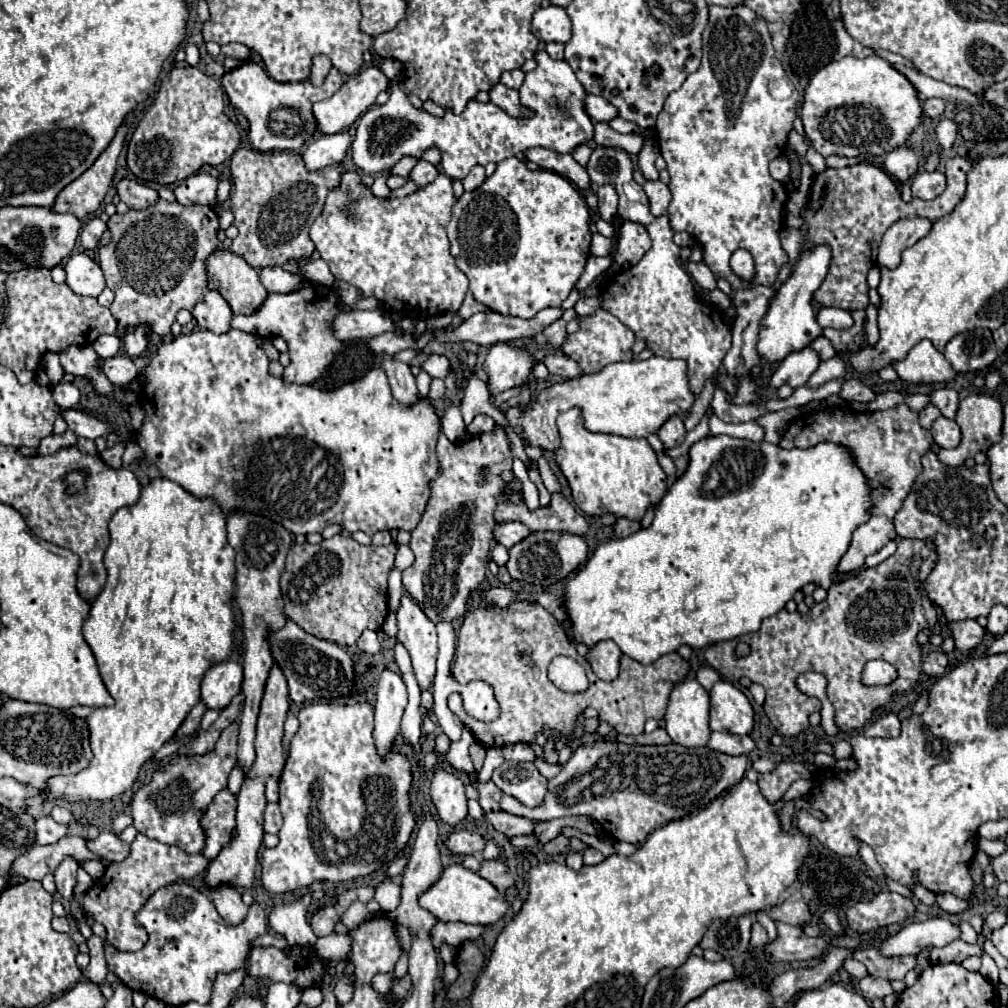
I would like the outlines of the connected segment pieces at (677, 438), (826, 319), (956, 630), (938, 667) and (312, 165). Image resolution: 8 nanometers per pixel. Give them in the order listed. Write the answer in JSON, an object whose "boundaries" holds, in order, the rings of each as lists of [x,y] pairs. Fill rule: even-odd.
{"boundaries":[[[[672,416],[664,422],[664,426],[658,430],[658,438],[664,442],[666,448],[674,448],[680,446],[684,442],[686,436],[686,428],[680,416]]],[[[820,308],[818,324],[822,328],[844,330],[844,328],[850,328],[854,322],[852,322],[850,312],[846,312],[846,310],[840,310],[840,308]]],[[[976,620],[948,622],[946,626],[948,626],[948,630],[950,630],[950,636],[954,638],[956,650],[960,650],[960,652],[974,650],[974,648],[982,642],[982,638],[984,638],[984,634],[986,634],[986,630],[984,630]]],[[[934,650],[930,654],[926,654],[924,662],[922,662],[922,670],[928,674],[928,676],[942,676],[944,670],[948,666],[948,658],[944,652],[940,650]]],[[[338,132],[338,134],[314,138],[308,144],[308,148],[302,152],[306,168],[308,170],[320,170],[328,164],[342,162],[350,144],[352,144],[352,138],[348,132]]]]}

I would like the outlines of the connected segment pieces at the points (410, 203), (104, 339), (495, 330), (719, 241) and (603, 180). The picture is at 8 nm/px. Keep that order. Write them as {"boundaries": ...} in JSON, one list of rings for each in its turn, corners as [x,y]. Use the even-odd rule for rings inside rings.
{"boundaries":[[[[346,172],[340,188],[328,194],[322,214],[310,228],[310,238],[336,280],[356,286],[362,296],[376,296],[386,308],[392,310],[390,313],[456,312],[468,292],[468,278],[456,268],[450,254],[450,242],[446,238],[446,224],[450,222],[454,202],[452,180],[444,174],[438,174],[432,184],[406,198],[376,198],[362,184],[358,172]]],[[[114,334],[114,336],[100,336],[94,344],[92,344],[92,348],[96,350],[96,354],[100,356],[100,358],[112,358],[112,356],[116,356],[118,354],[118,350],[120,350],[120,338]]],[[[544,308],[540,310],[532,320],[522,320],[522,318],[512,318],[512,316],[502,316],[502,314],[496,314],[496,312],[480,312],[480,314],[474,314],[472,318],[464,320],[460,326],[452,328],[452,326],[446,326],[446,328],[436,328],[432,330],[432,338],[438,340],[438,342],[464,342],[464,340],[472,340],[476,344],[482,344],[482,346],[492,346],[496,342],[506,342],[506,340],[516,340],[516,338],[528,338],[528,336],[534,336],[536,334],[536,328],[544,328],[548,326],[550,322],[558,320],[562,316],[562,310],[560,308]]],[[[710,6],[710,16],[708,16],[708,24],[706,24],[706,30],[702,34],[702,50],[704,50],[704,56],[702,56],[702,64],[696,72],[692,72],[686,82],[682,84],[680,90],[672,92],[668,98],[666,98],[666,104],[664,104],[664,110],[658,114],[658,120],[656,120],[656,140],[658,140],[658,146],[660,146],[660,154],[662,158],[666,160],[666,170],[670,172],[670,194],[672,194],[672,200],[670,200],[670,206],[666,210],[668,218],[670,218],[670,226],[674,232],[688,232],[692,238],[696,238],[700,244],[702,244],[702,250],[704,250],[704,264],[712,270],[712,274],[720,280],[724,278],[726,282],[730,282],[732,290],[738,292],[738,290],[748,290],[752,286],[774,286],[776,284],[776,278],[778,278],[778,272],[780,268],[788,262],[788,256],[786,252],[782,250],[780,246],[780,228],[784,224],[784,204],[788,200],[788,194],[786,194],[786,188],[782,182],[770,178],[770,172],[768,172],[768,164],[770,160],[778,158],[784,154],[786,150],[786,140],[788,140],[788,134],[792,130],[792,120],[796,116],[796,102],[800,100],[800,94],[798,90],[794,88],[794,84],[786,78],[784,74],[784,68],[780,64],[780,60],[776,58],[774,54],[774,48],[772,48],[772,40],[770,40],[770,32],[768,32],[768,26],[764,20],[760,20],[760,16],[756,16],[750,8],[746,6],[734,6],[734,8],[720,8],[720,6]],[[736,250],[748,250],[754,258],[754,276],[750,280],[744,280],[740,278],[738,274],[734,274],[732,266],[730,266],[730,258]]],[[[596,146],[592,150],[592,156],[588,160],[588,164],[584,166],[588,176],[590,176],[590,184],[592,186],[606,186],[606,184],[612,184],[618,192],[618,198],[620,198],[620,204],[618,204],[618,214],[624,218],[624,220],[630,220],[630,222],[636,222],[636,224],[642,224],[642,226],[648,226],[654,216],[648,212],[648,198],[642,190],[640,184],[634,182],[632,178],[632,160],[628,158],[628,154],[622,150],[622,148],[606,148],[606,146]]]]}

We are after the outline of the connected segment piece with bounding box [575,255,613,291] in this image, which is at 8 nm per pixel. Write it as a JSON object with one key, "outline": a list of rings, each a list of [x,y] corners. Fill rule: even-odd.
{"outline":[[[610,255],[606,257],[590,256],[575,288],[578,291],[585,290],[599,274],[610,267],[612,261],[613,259]]]}

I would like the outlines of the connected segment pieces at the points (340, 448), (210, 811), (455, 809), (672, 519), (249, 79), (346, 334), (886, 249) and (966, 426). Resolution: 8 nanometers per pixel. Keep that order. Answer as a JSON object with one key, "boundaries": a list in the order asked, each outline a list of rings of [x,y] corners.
{"boundaries":[[[[194,330],[190,334],[180,334],[172,342],[162,344],[152,360],[146,364],[142,376],[144,376],[144,388],[142,388],[142,408],[144,408],[144,422],[136,436],[136,444],[142,448],[144,456],[154,462],[160,470],[160,474],[176,484],[180,484],[184,490],[188,490],[196,498],[212,498],[224,514],[232,512],[244,512],[244,514],[258,514],[264,518],[270,518],[272,522],[282,524],[288,532],[294,536],[304,536],[310,532],[322,532],[330,524],[344,526],[346,532],[362,530],[366,534],[374,534],[378,530],[408,530],[412,532],[422,512],[428,504],[430,488],[428,482],[438,476],[438,460],[436,460],[436,440],[440,434],[440,422],[434,414],[434,408],[426,398],[420,398],[420,404],[414,404],[412,408],[402,406],[396,402],[390,394],[388,378],[384,376],[382,368],[372,368],[366,376],[360,380],[354,380],[350,384],[344,384],[336,390],[318,390],[314,386],[298,386],[288,384],[282,378],[276,378],[268,372],[268,358],[264,350],[254,342],[252,334],[240,332],[240,330],[228,330],[224,334],[214,334],[210,330]]],[[[224,788],[216,794],[216,798],[208,804],[206,812],[202,814],[200,826],[204,830],[204,848],[202,854],[212,860],[220,852],[224,844],[232,838],[236,826],[236,796]]],[[[436,768],[430,792],[442,822],[460,824],[466,818],[468,810],[466,810],[464,780],[458,774],[446,768]]],[[[730,436],[702,438],[690,448],[690,464],[684,476],[680,476],[678,482],[674,482],[660,500],[652,526],[642,528],[640,532],[630,534],[628,538],[612,538],[600,544],[592,558],[566,582],[564,610],[568,614],[568,622],[564,624],[564,630],[572,642],[584,642],[588,648],[594,648],[602,640],[612,640],[618,644],[622,654],[630,656],[640,664],[652,664],[660,656],[676,652],[684,644],[690,648],[706,648],[708,644],[720,640],[734,640],[742,634],[754,632],[756,628],[760,628],[760,622],[764,618],[782,610],[786,602],[794,596],[794,592],[800,590],[804,584],[816,582],[822,588],[828,588],[832,584],[832,572],[838,560],[848,550],[854,528],[868,520],[868,508],[870,502],[864,474],[856,468],[856,462],[852,460],[850,452],[842,446],[836,446],[832,442],[820,442],[808,450],[784,450],[776,444],[768,444],[766,440],[750,442]]],[[[244,62],[238,68],[230,70],[222,78],[222,86],[232,106],[236,106],[250,122],[250,142],[260,152],[270,150],[298,150],[304,140],[314,136],[316,120],[312,120],[312,104],[318,100],[326,100],[340,90],[344,78],[336,68],[330,70],[322,86],[312,86],[308,80],[296,84],[284,84],[272,80],[262,66],[256,62]]],[[[354,310],[336,316],[334,332],[340,340],[356,340],[356,338],[372,338],[384,332],[394,332],[396,326],[382,310]]],[[[920,216],[894,222],[882,238],[878,252],[878,266],[896,268],[900,264],[902,250],[914,246],[920,238],[924,238],[930,232],[930,228],[932,228],[932,220]]],[[[970,394],[960,402],[958,414],[956,414],[956,424],[962,430],[962,442],[956,448],[950,450],[938,450],[940,462],[948,466],[960,466],[966,458],[972,458],[976,452],[986,452],[992,444],[1000,440],[1000,430],[1002,430],[1002,404],[1000,400],[984,394]]]]}

